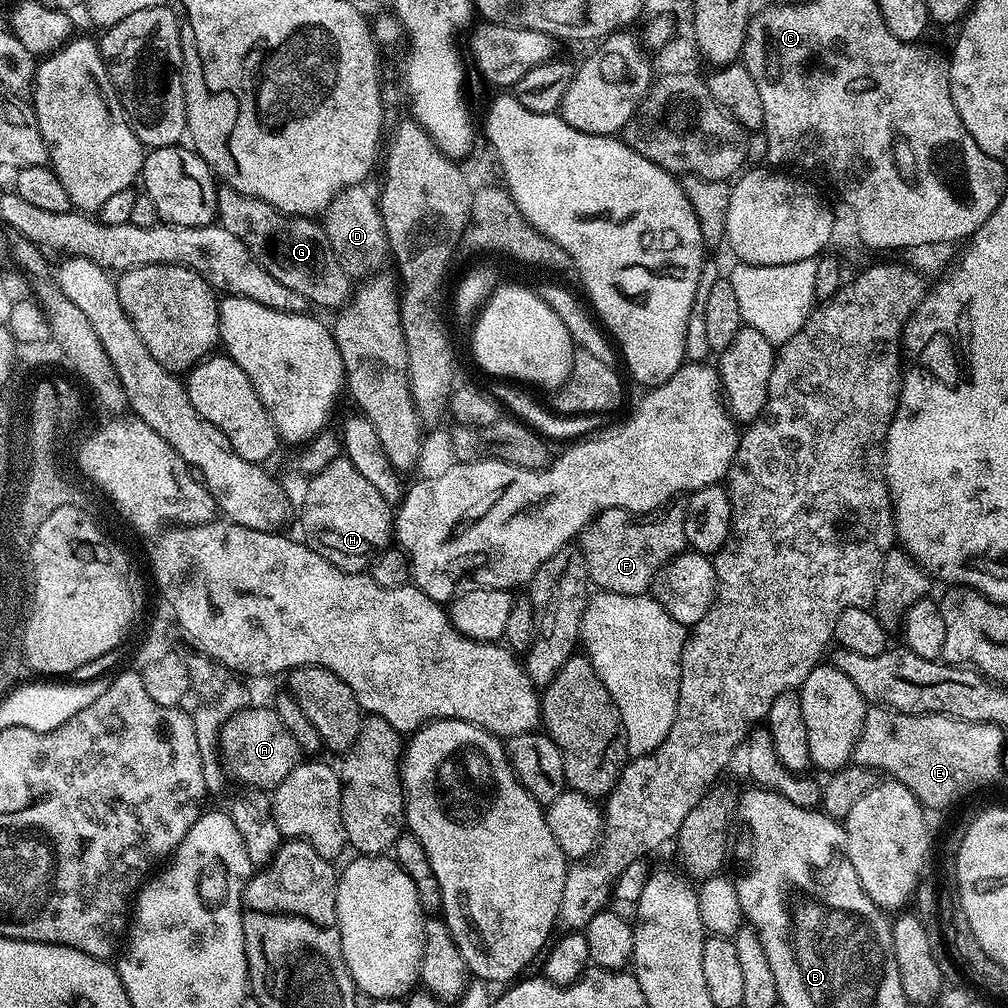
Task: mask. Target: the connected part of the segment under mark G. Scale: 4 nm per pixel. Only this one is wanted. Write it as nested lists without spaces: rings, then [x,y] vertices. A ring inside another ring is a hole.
[[[227,186],[216,189],[216,214],[221,228],[230,230],[234,238],[246,245],[246,250],[282,286],[302,294],[309,305],[339,310],[351,303],[354,280],[342,270],[327,234],[315,219],[306,216],[285,216],[274,206],[256,196],[247,196]]]

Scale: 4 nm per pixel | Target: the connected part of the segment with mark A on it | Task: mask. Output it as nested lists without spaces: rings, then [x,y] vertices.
[[[249,706],[235,712],[220,732],[220,746],[229,761],[236,760],[236,772],[245,780],[243,783],[253,788],[271,790],[278,787],[282,778],[286,778],[286,774],[290,774],[290,770],[294,770],[294,766],[302,760],[298,742],[279,720],[276,711],[268,706]]]

